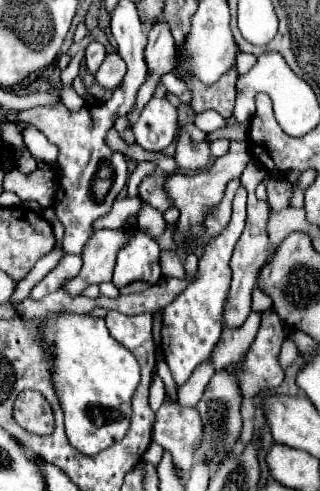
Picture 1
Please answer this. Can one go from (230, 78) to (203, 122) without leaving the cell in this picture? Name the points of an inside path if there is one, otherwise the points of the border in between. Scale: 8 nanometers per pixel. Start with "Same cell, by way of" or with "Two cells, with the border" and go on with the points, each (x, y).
Two cells, with the border (196, 114), (205, 112), (205, 110), (215, 110), (215, 112), (219, 112), (219, 114), (221, 114), (223, 118), (227, 119)

